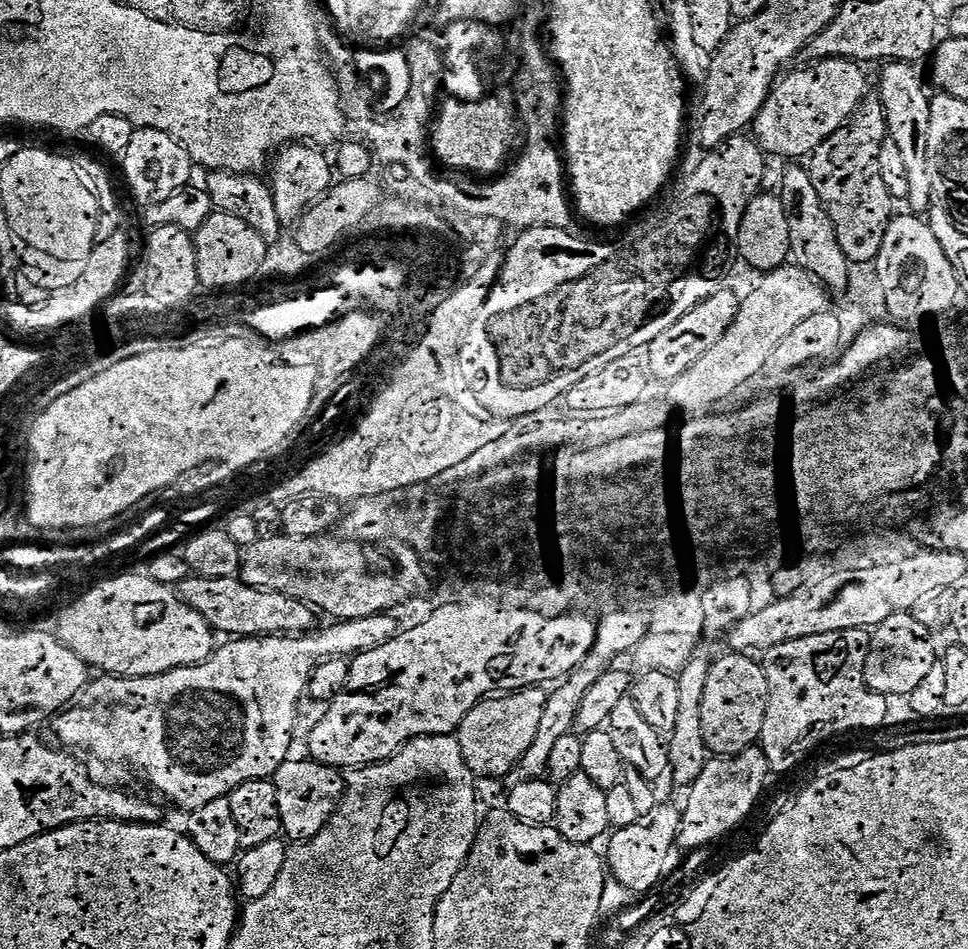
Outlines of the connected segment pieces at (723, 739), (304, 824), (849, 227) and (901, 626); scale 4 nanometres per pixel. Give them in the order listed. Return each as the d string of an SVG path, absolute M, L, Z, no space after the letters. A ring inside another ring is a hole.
M729 654L711 665L704 687L704 734L713 753L739 754L760 739L768 710L768 679L764 664L755 664L748 654Z
M289 758L274 777L280 803L282 832L292 842L313 840L327 826L329 820L336 815L340 801L344 799L346 787L345 777L337 769L326 764L317 764L311 758L303 759Z
M865 99L856 115L840 128L826 142L816 147L810 157L810 171L814 190L818 190L818 198L822 198L824 209L830 214L830 222L834 222L834 230L838 234L838 246L848 255L853 265L871 265L876 255L882 250L884 236L888 230L888 223L894 216L894 201L882 180L880 169L880 155L885 140L889 139L888 123L884 120L884 108L879 99Z
M900 612L894 614L890 618L886 618L884 622L874 628L870 636L870 651L868 653L868 662L864 677L868 680L868 687L880 692L889 698L907 698L914 690L918 690L926 679L926 674L930 674L930 670L938 663L938 650L932 645L934 640L933 633L929 632L926 626L922 626L922 622L915 620L908 612Z

